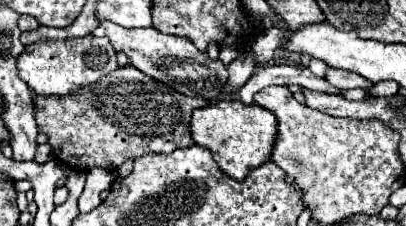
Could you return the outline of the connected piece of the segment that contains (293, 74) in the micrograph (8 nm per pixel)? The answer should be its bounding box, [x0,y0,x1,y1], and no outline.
[240,65,342,105]

